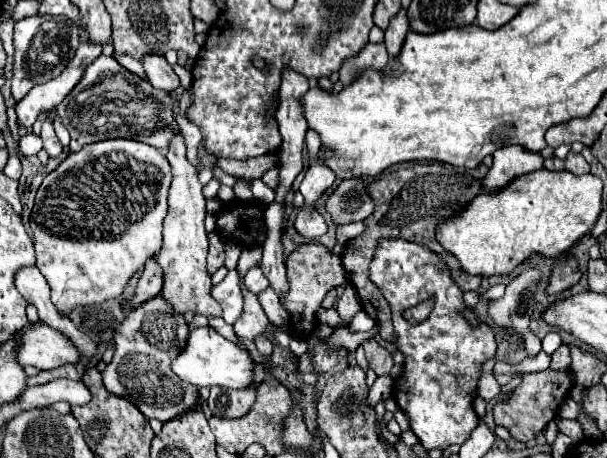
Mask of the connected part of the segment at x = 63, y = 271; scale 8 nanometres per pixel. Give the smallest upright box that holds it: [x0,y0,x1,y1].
[31,138,171,316]

